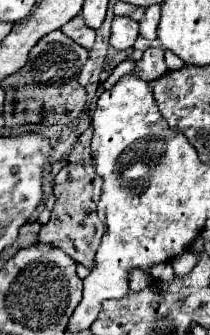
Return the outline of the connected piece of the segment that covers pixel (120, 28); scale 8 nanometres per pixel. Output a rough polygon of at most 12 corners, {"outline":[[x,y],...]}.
{"outline":[[115,16],[111,46],[129,50],[139,36],[139,24]]}

